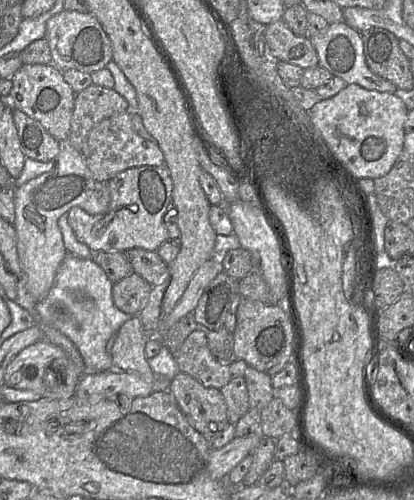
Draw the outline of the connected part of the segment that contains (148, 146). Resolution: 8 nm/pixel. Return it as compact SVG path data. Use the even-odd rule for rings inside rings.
M130 113L106 118L95 125L89 132L87 141L80 153L93 177L100 182L106 182L129 168L165 165L163 151L156 141L147 141L136 134Z

